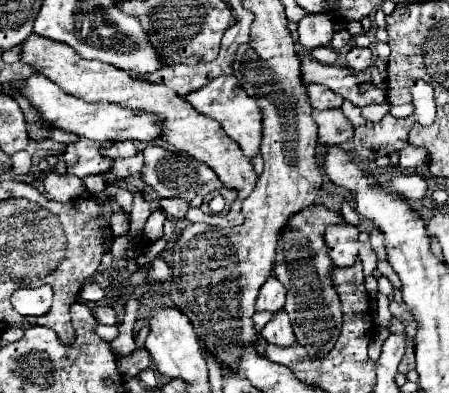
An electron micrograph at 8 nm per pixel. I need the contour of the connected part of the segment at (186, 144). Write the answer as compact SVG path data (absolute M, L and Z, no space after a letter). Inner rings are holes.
M34 34L28 36L20 48L22 48L22 52L20 52L22 62L30 64L38 74L44 74L52 82L56 82L62 90L66 90L68 94L72 94L76 98L82 98L86 102L106 100L110 104L132 108L134 112L150 112L150 114L160 116L162 118L160 140L164 140L164 142L172 144L176 150L186 152L192 158L208 164L218 174L218 178L224 182L226 188L238 190L238 204L246 196L250 196L250 192L256 184L256 174L250 164L250 158L246 158L242 154L240 146L222 130L222 126L216 120L196 112L172 88L168 88L164 84L146 82L146 80L134 80L128 76L128 72L124 72L116 66L98 62L98 60L86 60L78 52L74 52L74 48L70 48L62 42L46 40L42 36L34 36Z

